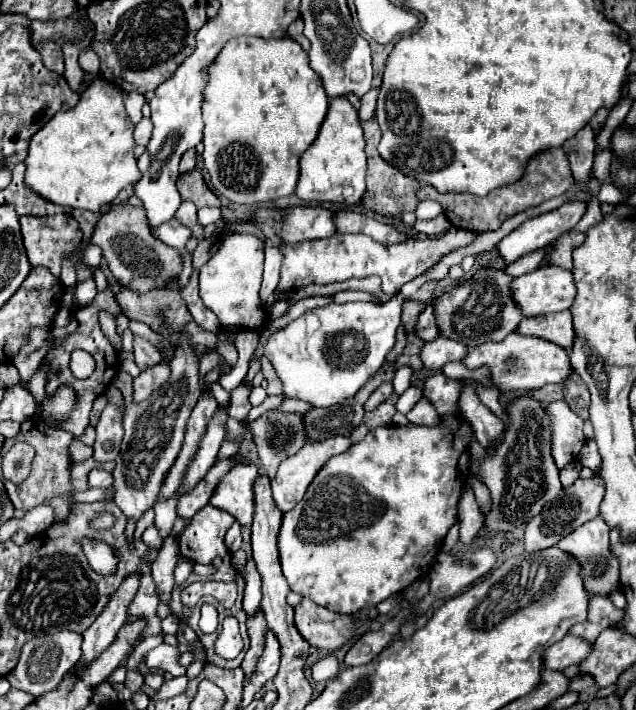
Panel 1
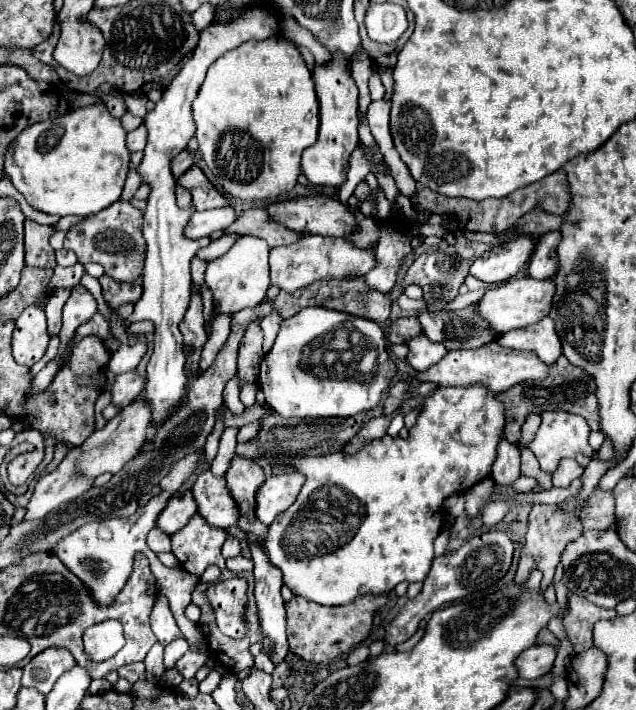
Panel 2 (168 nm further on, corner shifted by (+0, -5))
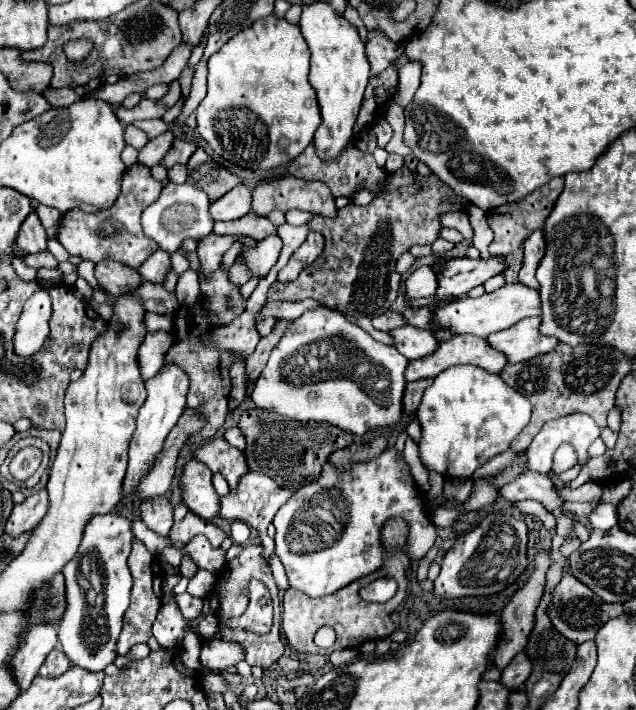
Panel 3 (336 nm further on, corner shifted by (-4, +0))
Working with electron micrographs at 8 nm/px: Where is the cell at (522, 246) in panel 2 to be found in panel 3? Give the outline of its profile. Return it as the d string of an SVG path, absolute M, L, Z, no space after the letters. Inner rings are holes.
M490 255L488 259L452 259L438 271L438 289L432 297L408 301L412 307L426 307L432 301L438 299L450 299L450 297L464 297L472 287L482 285L486 279L504 273L510 267L506 257L502 255Z

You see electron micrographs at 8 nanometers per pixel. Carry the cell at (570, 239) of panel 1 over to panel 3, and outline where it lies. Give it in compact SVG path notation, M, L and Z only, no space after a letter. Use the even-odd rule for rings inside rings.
M536 231L528 237L528 241L524 241L524 265L518 273L518 279L520 283L532 287L532 289L538 289L538 281L534 277L542 257L546 253L546 239L544 239L544 233L542 231Z

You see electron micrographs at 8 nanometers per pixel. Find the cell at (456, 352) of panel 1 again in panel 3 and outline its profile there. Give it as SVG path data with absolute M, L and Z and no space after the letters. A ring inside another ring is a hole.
M412 325L398 327L390 331L390 335L394 337L394 347L406 359L422 359L438 349L438 341L428 331L420 331Z

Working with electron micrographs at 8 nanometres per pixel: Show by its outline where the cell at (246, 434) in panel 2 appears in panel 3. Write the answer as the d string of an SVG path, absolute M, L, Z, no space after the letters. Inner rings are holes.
M232 427L232 429L226 429L224 437L226 437L226 441L228 441L230 445L238 447L240 451L244 451L244 435L240 433L240 429L238 429L238 427Z

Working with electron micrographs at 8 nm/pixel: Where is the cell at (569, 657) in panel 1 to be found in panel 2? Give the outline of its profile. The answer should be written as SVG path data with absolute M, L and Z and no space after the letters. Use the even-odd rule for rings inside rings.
M548 644L532 646L532 648L524 650L524 654L520 654L520 658L516 658L518 678L536 680L536 678L544 676L552 668L554 656L556 656L556 650L554 650L554 646L548 646Z

